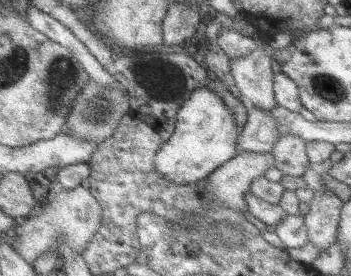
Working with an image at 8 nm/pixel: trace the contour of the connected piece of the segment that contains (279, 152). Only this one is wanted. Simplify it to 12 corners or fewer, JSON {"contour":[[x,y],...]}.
{"contour":[[279,135],[270,151],[282,175],[301,178],[310,165],[298,135]]}

